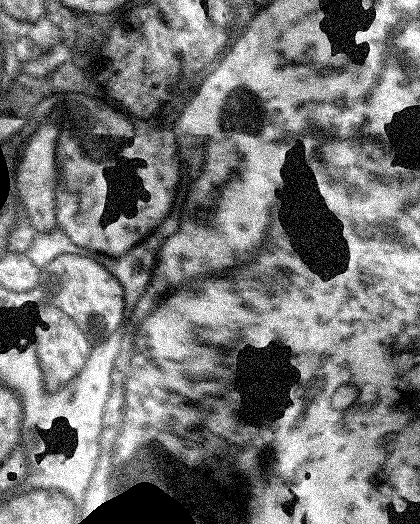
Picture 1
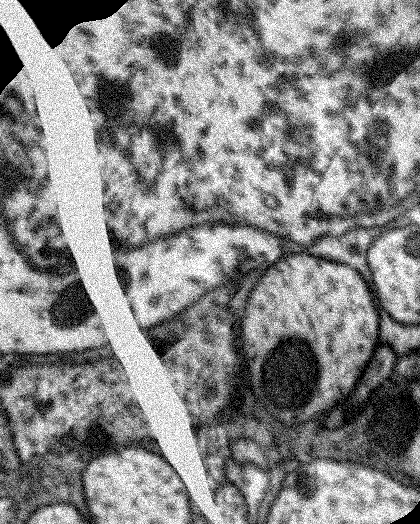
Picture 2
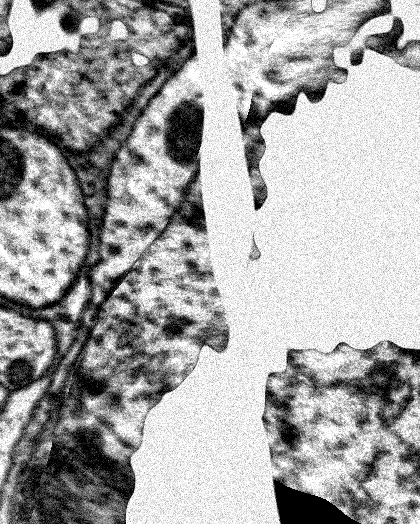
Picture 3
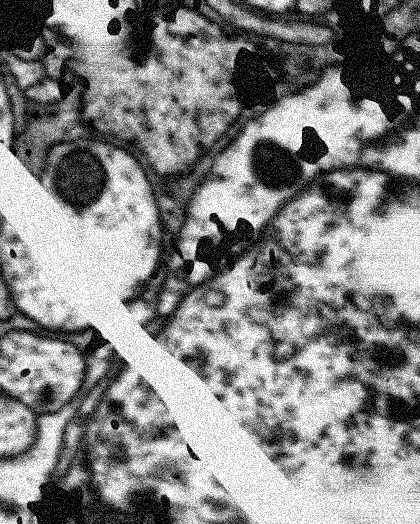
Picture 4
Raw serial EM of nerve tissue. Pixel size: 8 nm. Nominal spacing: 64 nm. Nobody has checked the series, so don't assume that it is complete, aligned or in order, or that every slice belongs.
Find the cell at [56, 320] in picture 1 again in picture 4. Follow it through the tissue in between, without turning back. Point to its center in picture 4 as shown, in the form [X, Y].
[5, 428]

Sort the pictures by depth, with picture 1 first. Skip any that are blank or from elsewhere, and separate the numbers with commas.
1, 2, 3, 4

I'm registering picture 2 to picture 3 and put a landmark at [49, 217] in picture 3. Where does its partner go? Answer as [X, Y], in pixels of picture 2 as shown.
[299, 296]

